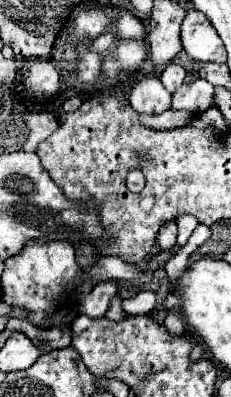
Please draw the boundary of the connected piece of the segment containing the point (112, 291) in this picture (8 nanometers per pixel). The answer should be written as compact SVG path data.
M112 281L98 283L82 301L80 301L80 313L88 317L104 317L110 299L116 295L116 285Z

